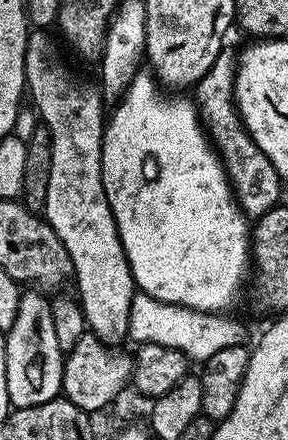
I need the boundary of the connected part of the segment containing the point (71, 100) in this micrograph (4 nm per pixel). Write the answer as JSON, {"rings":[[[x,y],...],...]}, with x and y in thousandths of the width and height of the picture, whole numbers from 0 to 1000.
{"rings":[[[115,66],[101,73],[94,120],[87,123],[87,193],[97,223],[115,223],[128,252],[142,259],[139,277],[177,302],[177,420],[163,420],[163,457],[149,482],[153,495],[191,520],[205,548],[226,552],[233,575],[253,595],[253,623],[264,668],[295,716],[295,741],[344,775],[382,784],[420,784],[448,770],[448,732],[455,730],[458,680],[469,668],[462,623],[406,527],[406,514],[385,484],[385,466],[358,430],[351,400],[351,316],[365,309],[372,252],[351,245],[358,216],[333,195],[306,198],[278,189],[240,164],[212,116],[198,109],[201,91],[170,82],[156,66]]]}

